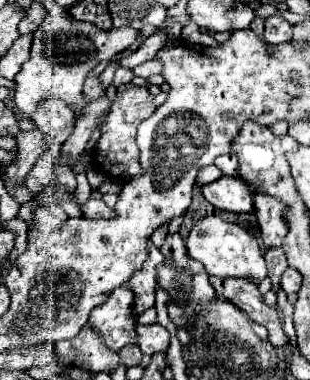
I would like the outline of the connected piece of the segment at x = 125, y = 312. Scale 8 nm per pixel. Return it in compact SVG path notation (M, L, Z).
M127 285L119 287L109 295L109 299L95 307L89 315L87 325L99 331L101 341L111 349L119 351L121 347L135 343L135 321L131 319L133 313L133 293Z

